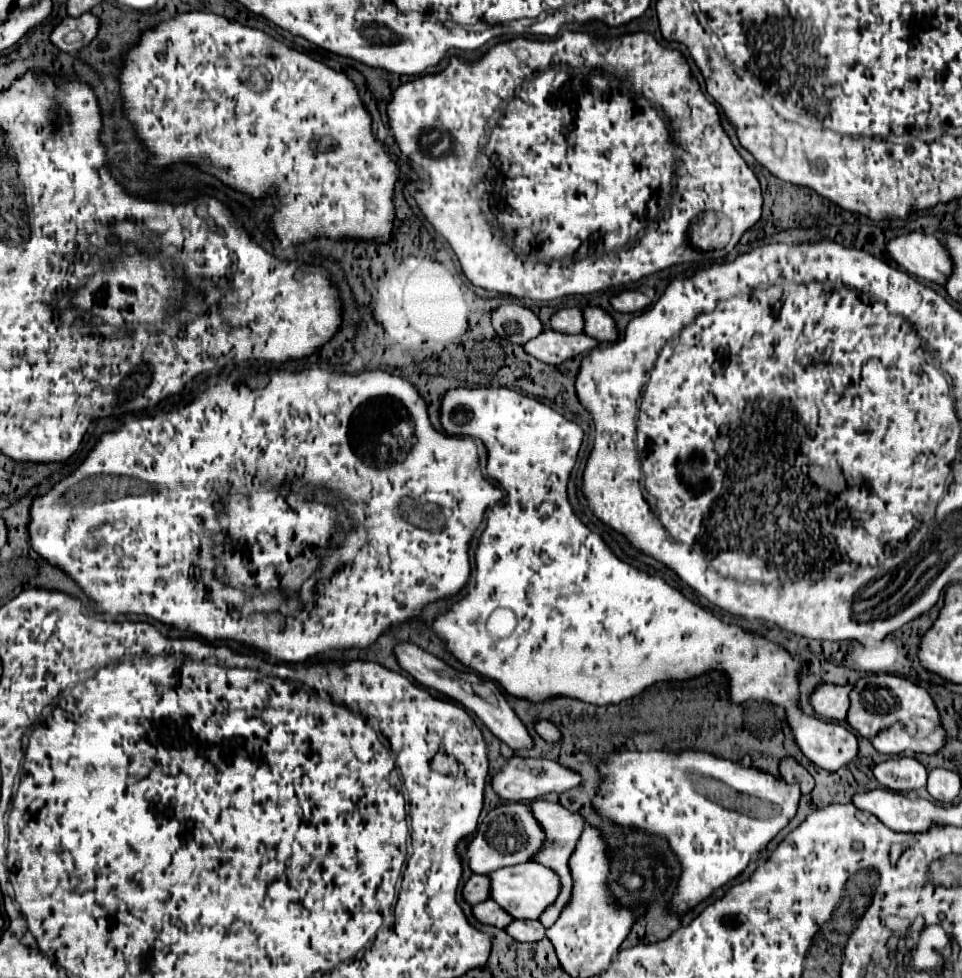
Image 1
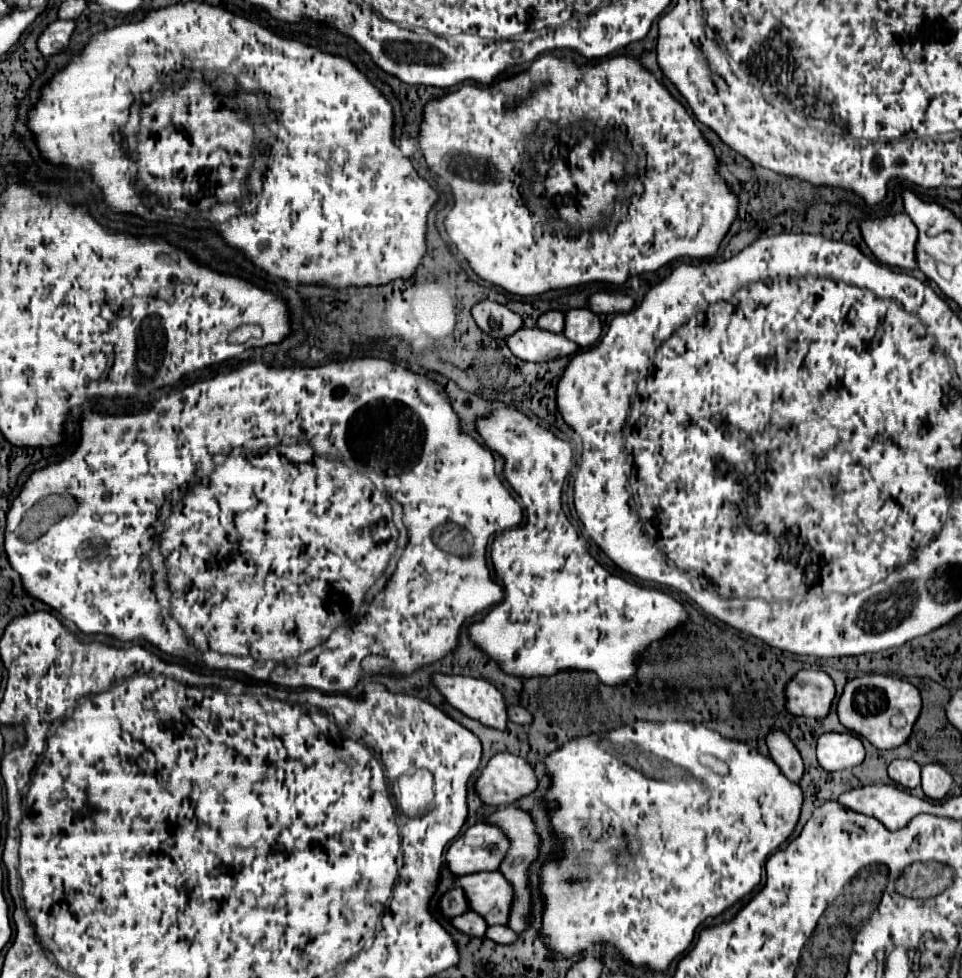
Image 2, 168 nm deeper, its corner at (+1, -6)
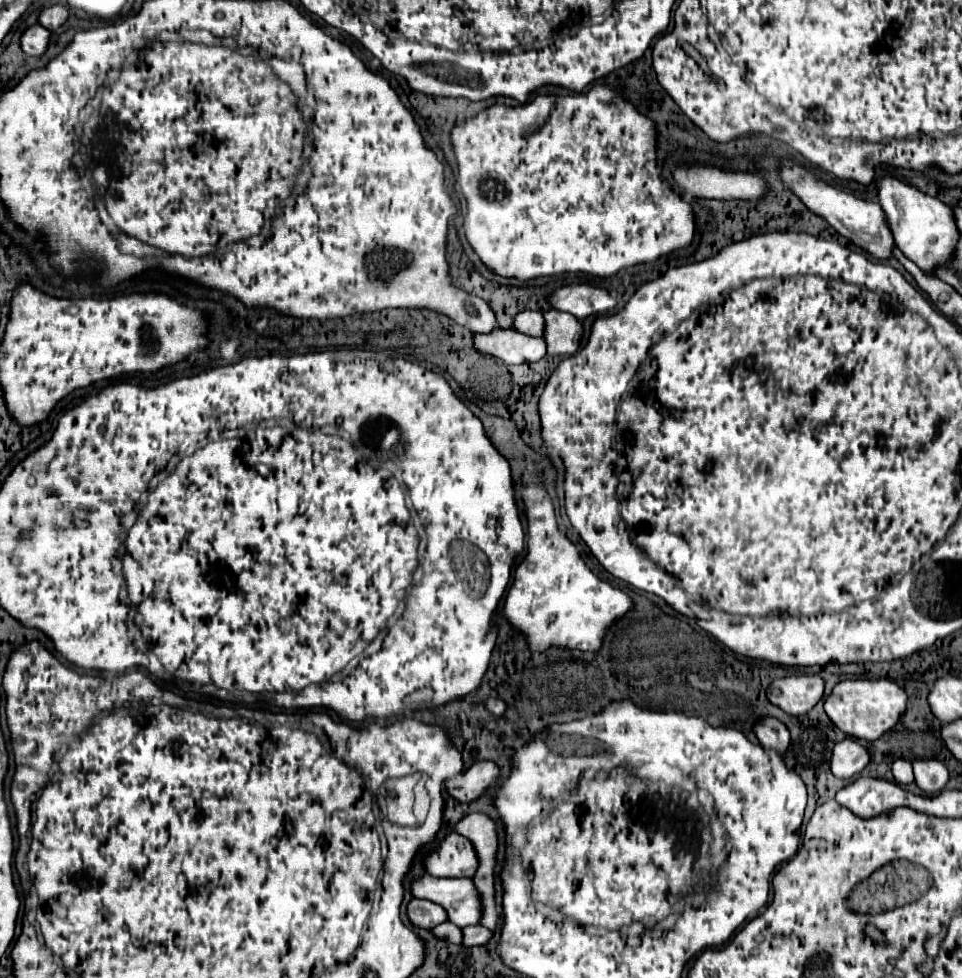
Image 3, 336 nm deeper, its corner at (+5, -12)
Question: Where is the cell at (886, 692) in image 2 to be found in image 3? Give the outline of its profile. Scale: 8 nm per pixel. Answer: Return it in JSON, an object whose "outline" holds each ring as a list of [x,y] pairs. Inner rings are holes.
{"outline":[[[887,679],[841,681],[841,683],[835,685],[833,693],[827,697],[825,711],[827,711],[829,719],[843,733],[873,743],[873,741],[883,737],[889,729],[893,729],[899,723],[899,719],[907,711],[907,693],[897,683],[887,681]]]}

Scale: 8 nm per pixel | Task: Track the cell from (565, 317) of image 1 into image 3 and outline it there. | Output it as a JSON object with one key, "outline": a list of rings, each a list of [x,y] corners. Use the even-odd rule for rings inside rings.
{"outline":[[[523,311],[515,317],[513,327],[525,335],[533,335],[533,337],[543,337],[545,331],[545,321],[541,313],[535,311]]]}

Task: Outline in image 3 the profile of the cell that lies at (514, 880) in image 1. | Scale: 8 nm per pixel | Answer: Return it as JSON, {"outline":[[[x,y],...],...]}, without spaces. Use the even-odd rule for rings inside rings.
{"outline":[[[427,875],[413,881],[413,895],[447,909],[449,921],[457,923],[457,927],[481,923],[483,899],[473,879],[437,879]]]}

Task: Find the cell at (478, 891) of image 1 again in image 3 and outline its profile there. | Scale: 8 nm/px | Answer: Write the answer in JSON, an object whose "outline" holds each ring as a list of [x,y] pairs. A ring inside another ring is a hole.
{"outline":[[[413,899],[409,903],[407,915],[415,927],[423,927],[423,929],[435,929],[437,925],[447,921],[447,911],[425,899]]]}

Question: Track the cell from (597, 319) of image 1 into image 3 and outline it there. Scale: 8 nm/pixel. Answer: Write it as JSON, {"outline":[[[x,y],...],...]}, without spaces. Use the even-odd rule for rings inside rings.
{"outline":[[[551,309],[543,313],[547,331],[543,339],[547,341],[547,353],[549,355],[573,355],[583,337],[583,323],[569,313]]]}

